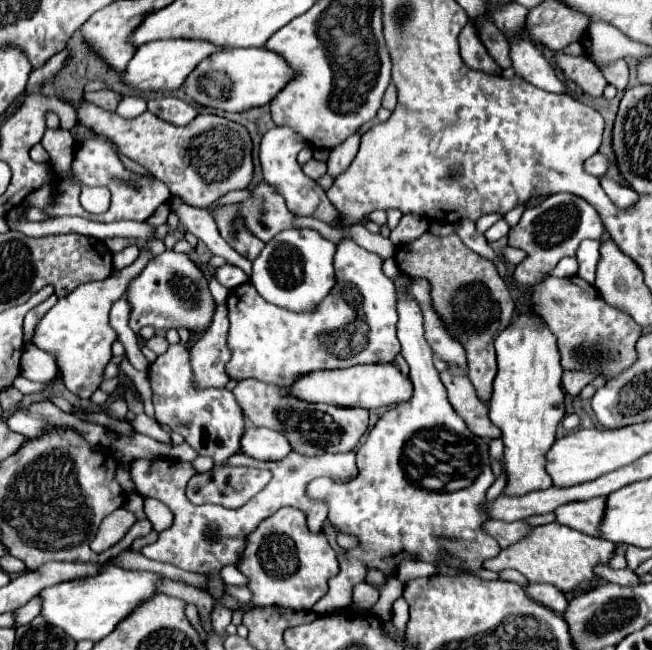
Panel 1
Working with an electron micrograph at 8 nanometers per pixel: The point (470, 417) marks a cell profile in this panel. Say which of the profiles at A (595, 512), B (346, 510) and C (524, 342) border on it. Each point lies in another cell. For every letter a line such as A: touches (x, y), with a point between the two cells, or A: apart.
A: apart
B: touches (456, 410)
C: touches (492, 420)

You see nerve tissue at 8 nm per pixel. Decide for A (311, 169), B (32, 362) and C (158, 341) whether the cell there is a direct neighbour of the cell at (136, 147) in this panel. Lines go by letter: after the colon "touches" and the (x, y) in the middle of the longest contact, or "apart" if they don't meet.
A: apart
B: apart
C: apart

